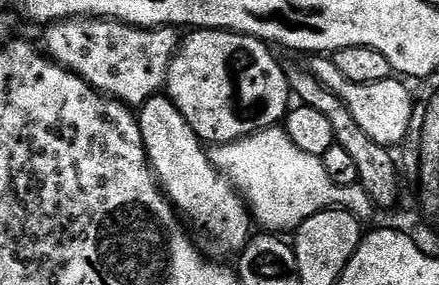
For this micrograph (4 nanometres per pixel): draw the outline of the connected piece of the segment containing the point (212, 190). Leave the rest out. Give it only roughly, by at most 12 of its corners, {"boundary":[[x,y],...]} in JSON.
{"boundary":[[168,97],[137,124],[169,202],[219,250],[251,238],[249,208]]}

